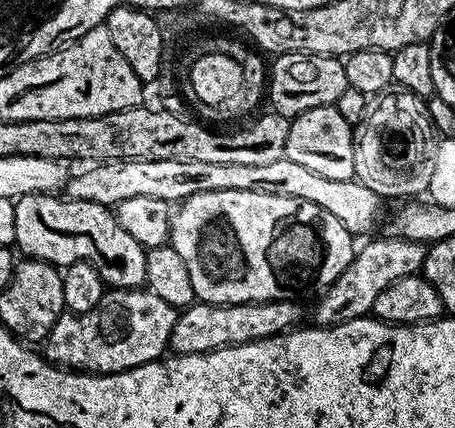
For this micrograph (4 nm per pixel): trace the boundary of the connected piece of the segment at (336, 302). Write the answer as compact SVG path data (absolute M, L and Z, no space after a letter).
M391 237L392 239L369 238L364 248L353 254L350 265L332 282L332 286L315 300L317 327L333 327L351 319L363 319L369 314L378 301L378 293L386 289L386 285L394 285L407 275L418 275L423 272L428 247L418 241Z

